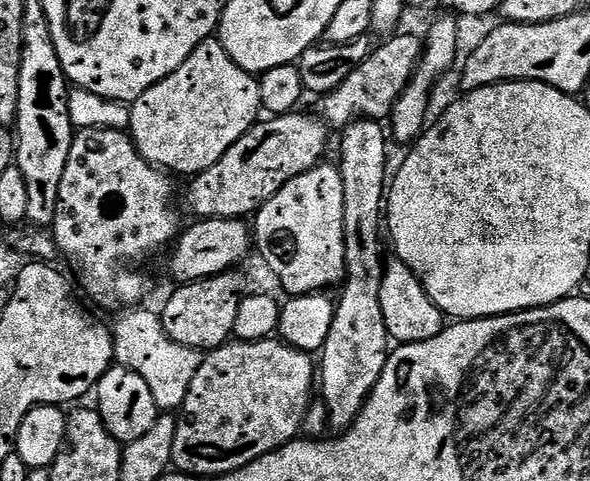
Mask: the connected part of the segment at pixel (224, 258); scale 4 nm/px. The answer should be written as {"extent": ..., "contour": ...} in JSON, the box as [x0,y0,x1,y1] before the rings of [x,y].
{"extent":[169,218,251,285],"contour":[[[205,218],[186,227],[172,245],[169,256],[169,272],[177,279],[178,285],[194,284],[212,276],[222,276],[224,272],[234,271],[241,259],[244,261],[251,252],[251,228],[244,219],[218,220]]]}

